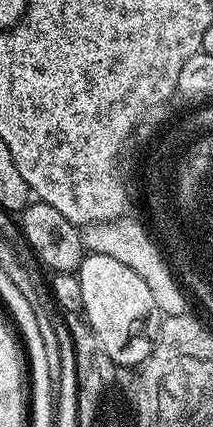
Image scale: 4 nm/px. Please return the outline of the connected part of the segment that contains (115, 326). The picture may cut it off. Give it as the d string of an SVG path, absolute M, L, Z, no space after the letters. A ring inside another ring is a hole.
M87 253L76 271L80 280L80 292L84 295L82 314L100 338L104 350L118 368L141 367L154 347L156 317L159 308L154 302L152 288L112 256Z

